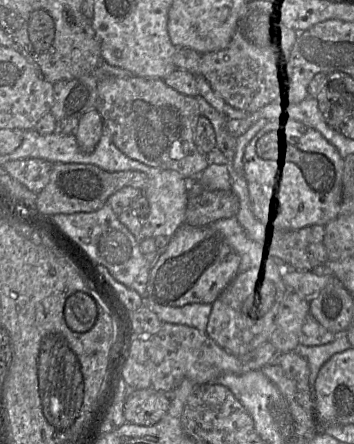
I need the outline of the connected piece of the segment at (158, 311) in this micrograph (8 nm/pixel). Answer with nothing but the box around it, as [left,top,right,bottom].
[143,295,211,332]

